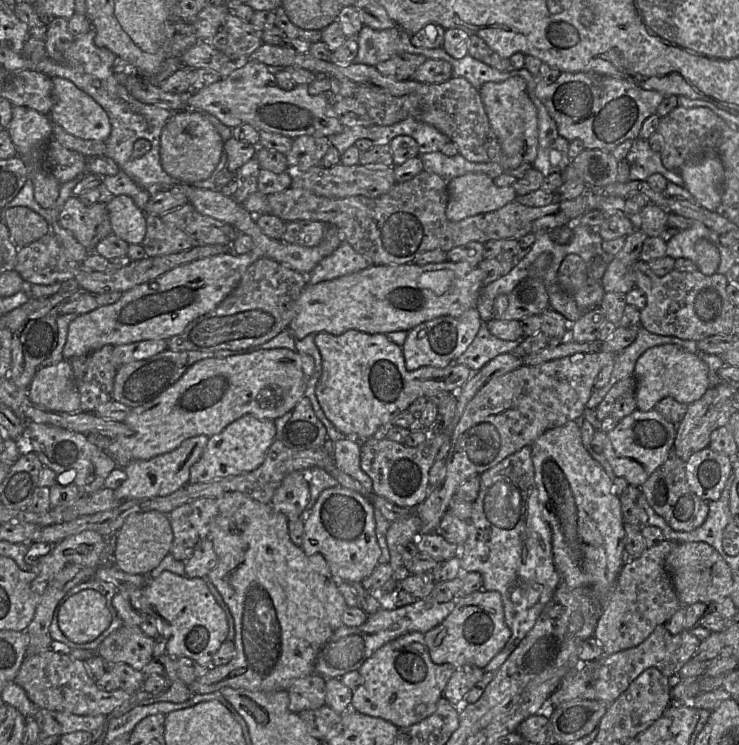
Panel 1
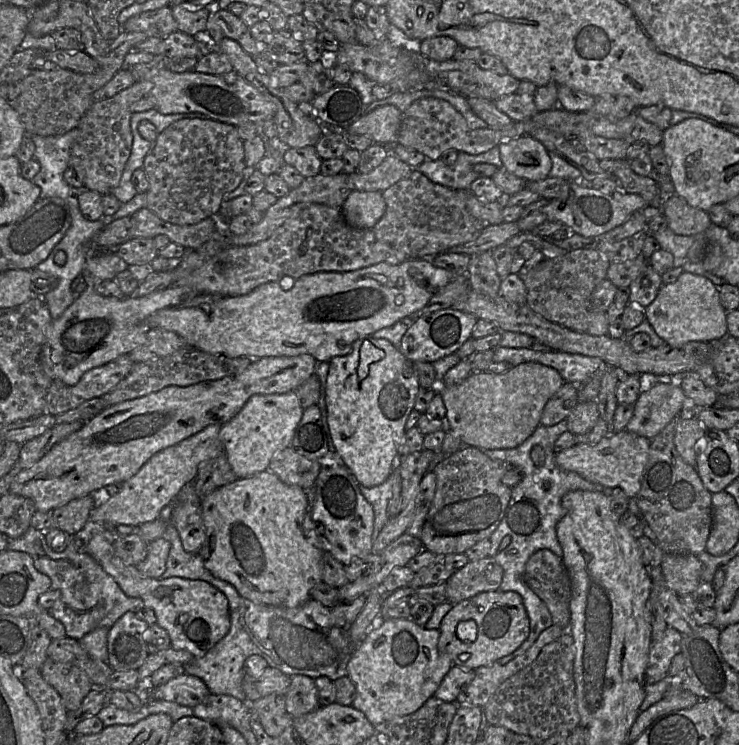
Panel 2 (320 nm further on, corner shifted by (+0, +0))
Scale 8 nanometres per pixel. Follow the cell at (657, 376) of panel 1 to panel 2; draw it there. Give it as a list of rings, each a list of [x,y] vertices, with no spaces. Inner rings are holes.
[[[657,382],[650,389],[639,394],[635,402],[633,417],[626,429],[637,435],[652,440],[670,421],[680,414],[695,414],[694,406],[689,406],[687,397],[681,387],[670,382]]]

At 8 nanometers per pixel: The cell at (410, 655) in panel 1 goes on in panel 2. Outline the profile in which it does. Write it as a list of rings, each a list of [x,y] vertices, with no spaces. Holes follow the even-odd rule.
[[[382,619],[356,646],[347,665],[347,676],[356,687],[352,706],[377,726],[416,712],[440,686],[453,666],[451,658],[438,651],[439,629],[428,630],[411,619]]]

